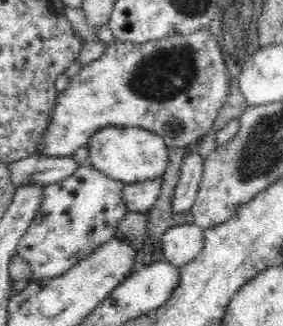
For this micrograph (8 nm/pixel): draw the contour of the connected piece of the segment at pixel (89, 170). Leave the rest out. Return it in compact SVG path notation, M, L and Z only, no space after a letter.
M89 165L44 187L41 207L16 249L31 268L31 280L59 277L115 238L115 229L128 212L122 200L124 185Z

